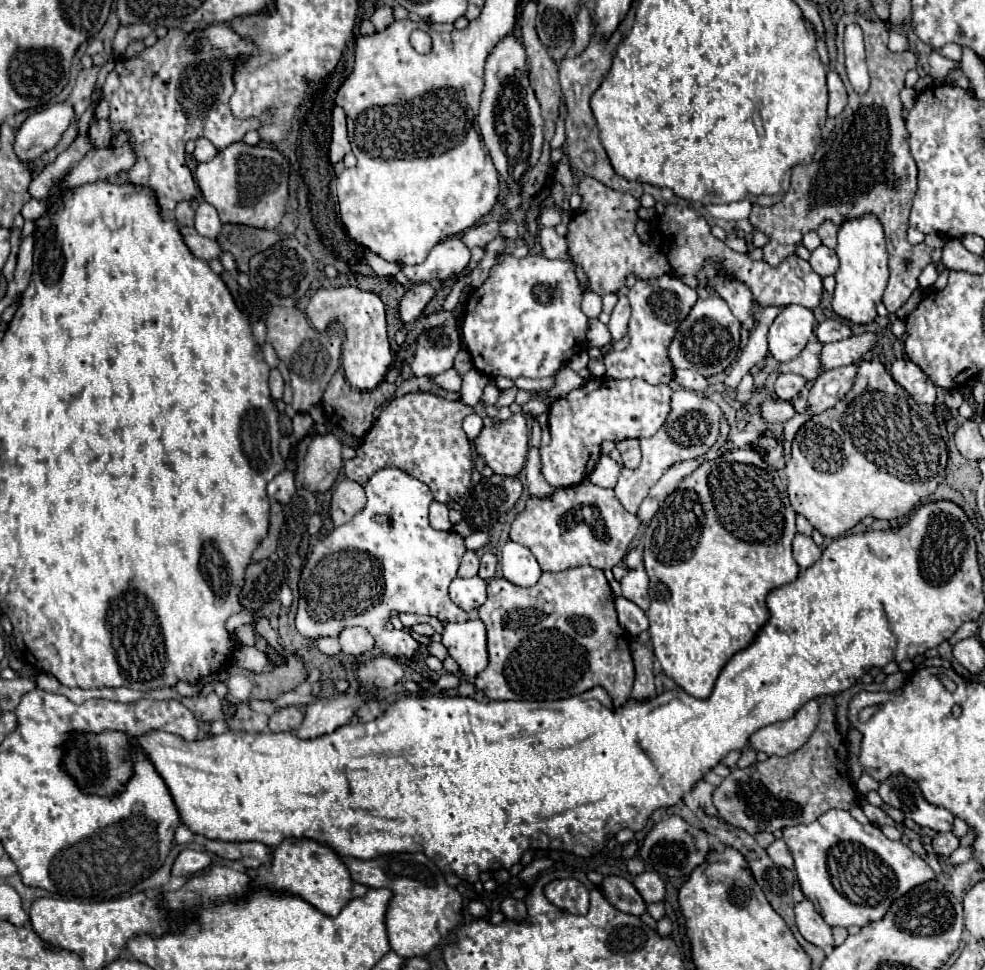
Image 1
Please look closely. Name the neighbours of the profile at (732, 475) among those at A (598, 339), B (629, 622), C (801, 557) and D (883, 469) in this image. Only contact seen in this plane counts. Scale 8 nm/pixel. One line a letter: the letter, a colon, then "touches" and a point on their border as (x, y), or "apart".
A: apart
B: touches (648, 620)
C: touches (792, 552)
D: touches (789, 500)

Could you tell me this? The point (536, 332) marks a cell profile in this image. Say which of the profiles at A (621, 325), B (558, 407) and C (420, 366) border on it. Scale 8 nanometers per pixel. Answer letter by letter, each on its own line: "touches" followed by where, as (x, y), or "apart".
A: apart
B: apart
C: touches (460, 336)

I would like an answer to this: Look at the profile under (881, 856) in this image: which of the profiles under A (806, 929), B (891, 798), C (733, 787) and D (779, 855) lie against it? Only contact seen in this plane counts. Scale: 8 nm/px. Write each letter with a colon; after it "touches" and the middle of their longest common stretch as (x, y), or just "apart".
A: touches (818, 911)
B: apart
C: touches (817, 817)
D: touches (790, 852)

